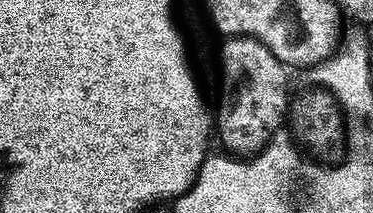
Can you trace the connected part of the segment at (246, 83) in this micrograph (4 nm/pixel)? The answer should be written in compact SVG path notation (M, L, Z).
M227 37L218 49L218 109L216 105L216 137L222 140L221 148L227 154L238 159L249 159L259 153L263 146L279 130L278 123L283 122L284 110L287 108L286 73L283 65L268 47L251 37Z

